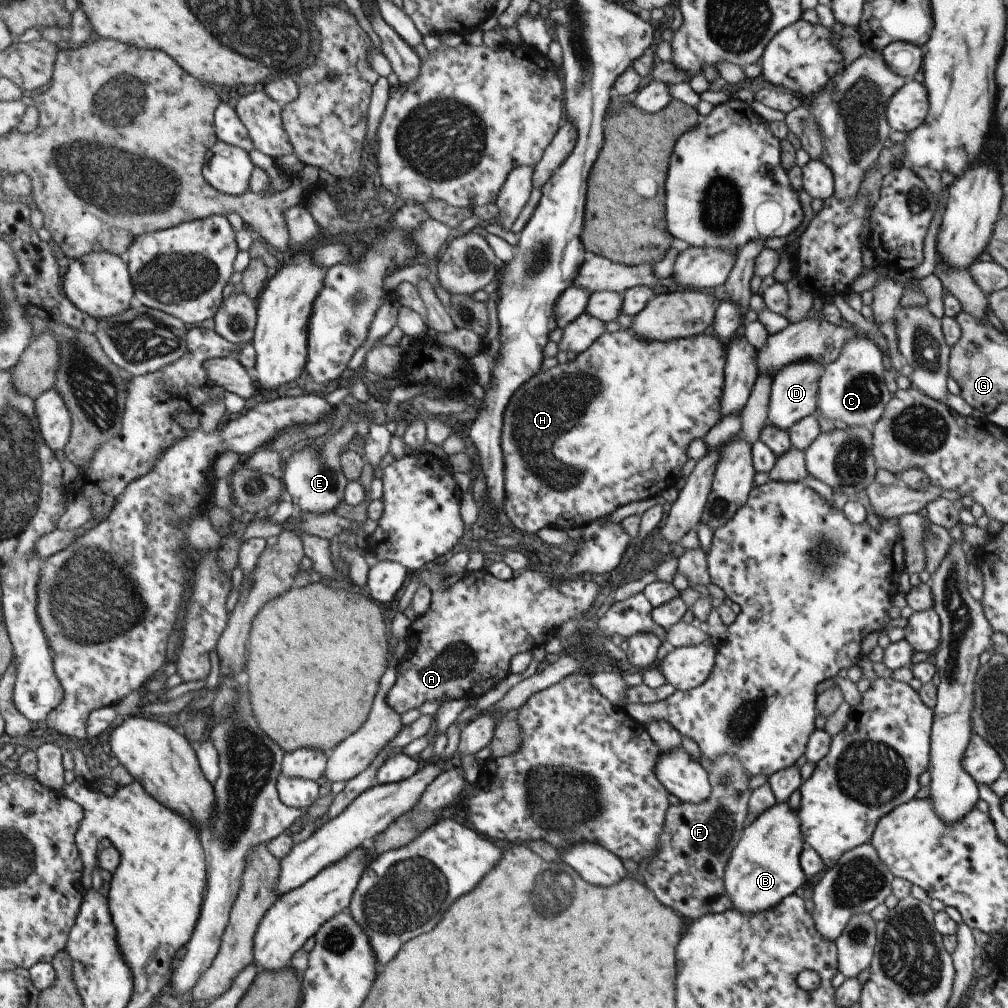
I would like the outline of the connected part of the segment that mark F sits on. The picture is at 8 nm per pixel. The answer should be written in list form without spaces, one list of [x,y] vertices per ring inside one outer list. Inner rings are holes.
[[[729,753],[718,756],[707,770],[709,796],[698,803],[669,805],[656,840],[654,855],[641,859],[637,871],[644,885],[655,898],[679,912],[687,921],[706,914],[722,913],[732,908],[723,884],[725,865],[742,833],[747,818],[749,779],[736,756]]]

